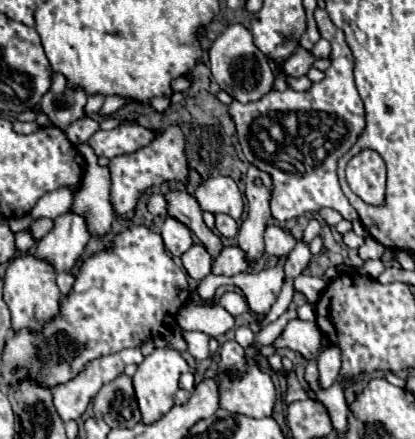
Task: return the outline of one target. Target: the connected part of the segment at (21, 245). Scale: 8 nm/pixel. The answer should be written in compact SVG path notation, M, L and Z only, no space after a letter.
M22 230L22 232L16 232L16 250L18 252L30 252L30 248L34 246L34 238L32 238L32 234L28 232L28 230Z

